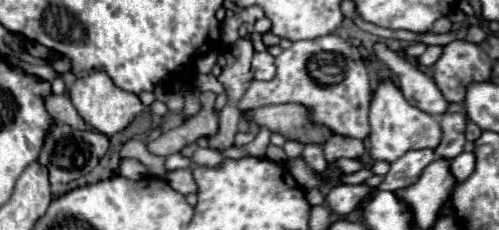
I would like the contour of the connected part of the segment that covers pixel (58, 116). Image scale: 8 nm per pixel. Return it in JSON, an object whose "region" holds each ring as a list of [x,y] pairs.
{"region":[[[50,94],[44,98],[44,106],[48,110],[48,114],[54,118],[54,120],[60,120],[60,122],[70,122],[70,126],[82,126],[82,130],[86,128],[86,122],[82,122],[80,114],[74,110],[68,94]]]}

